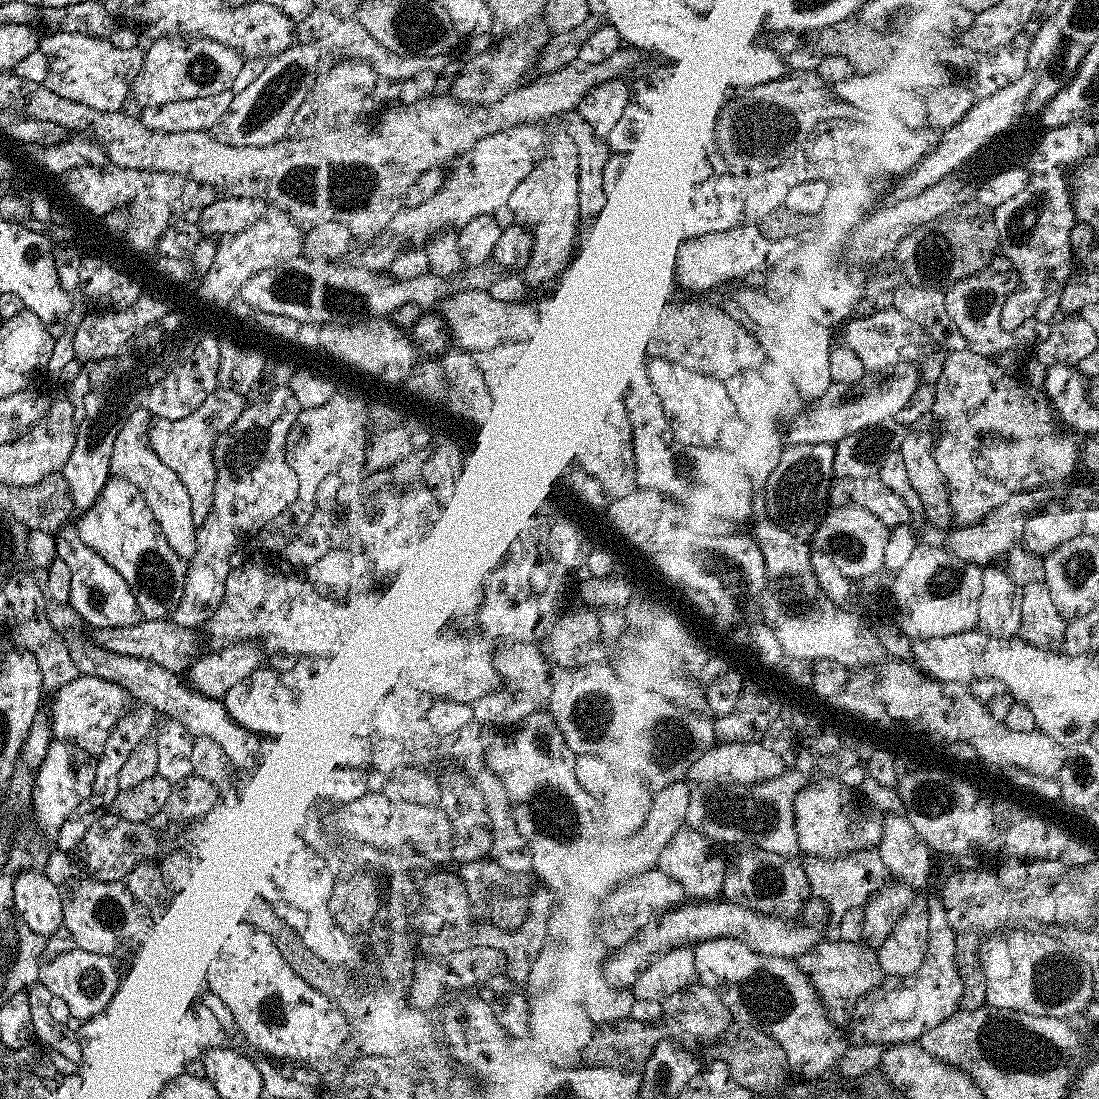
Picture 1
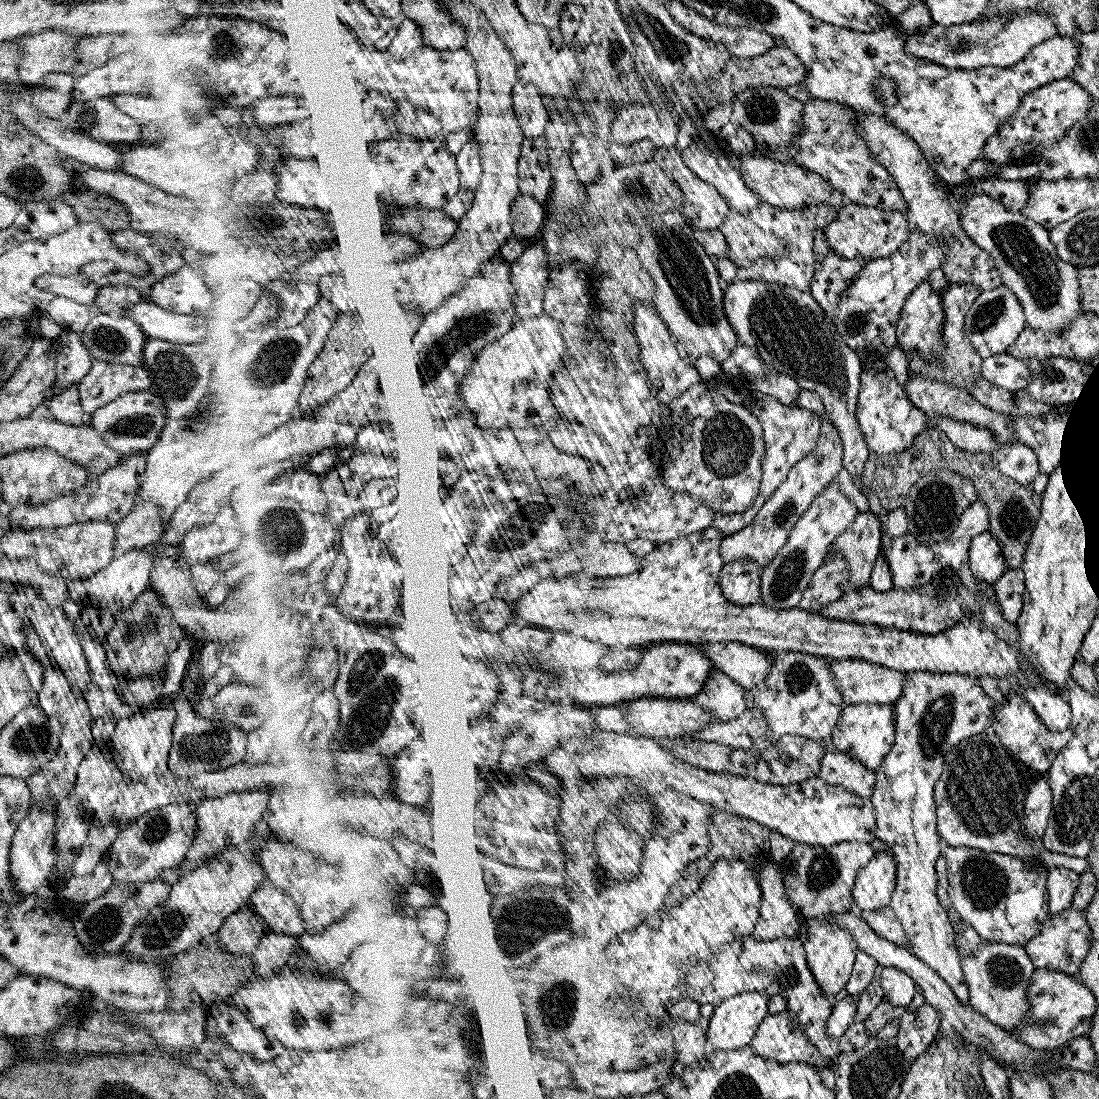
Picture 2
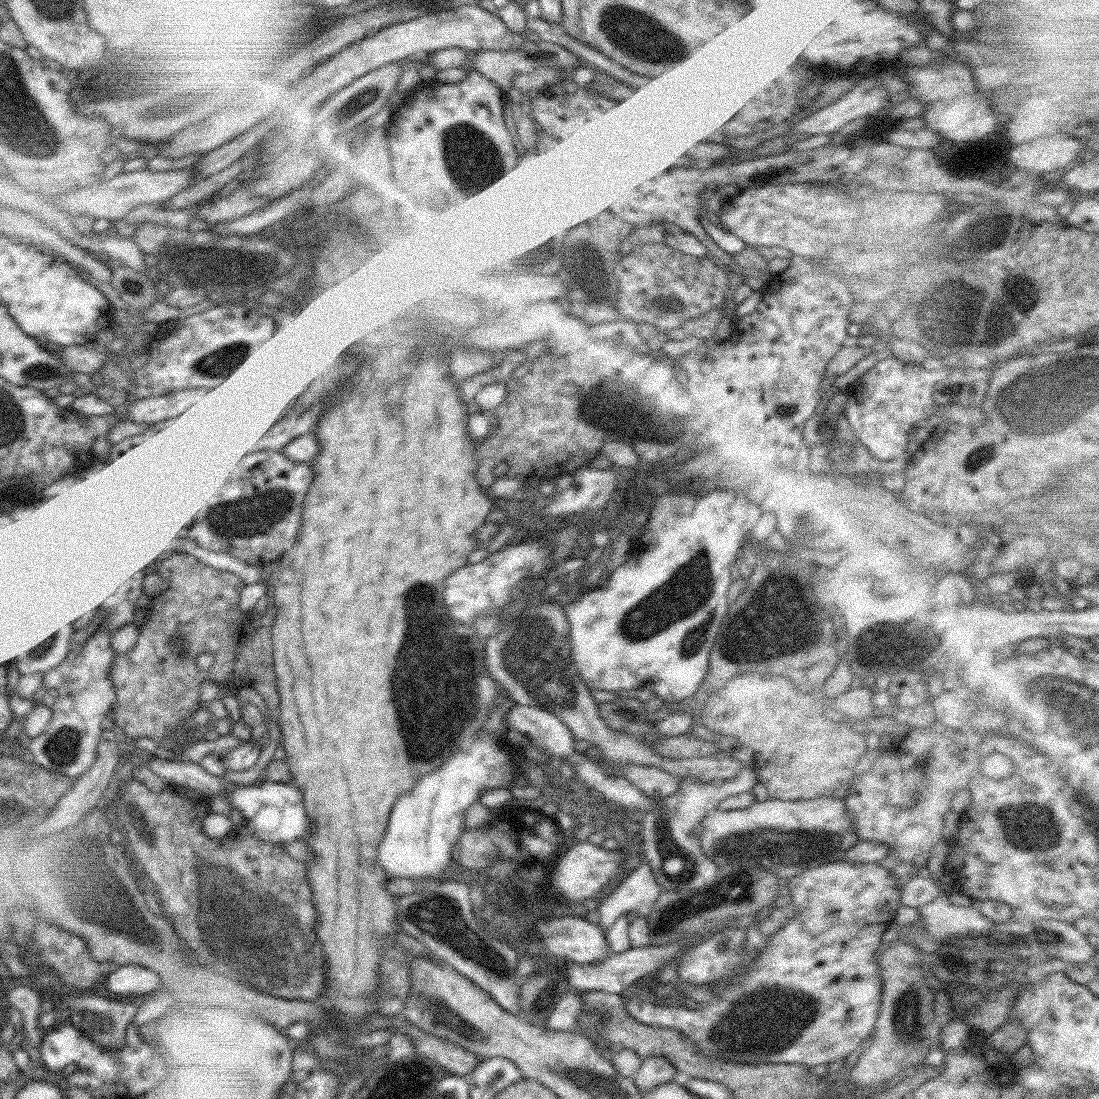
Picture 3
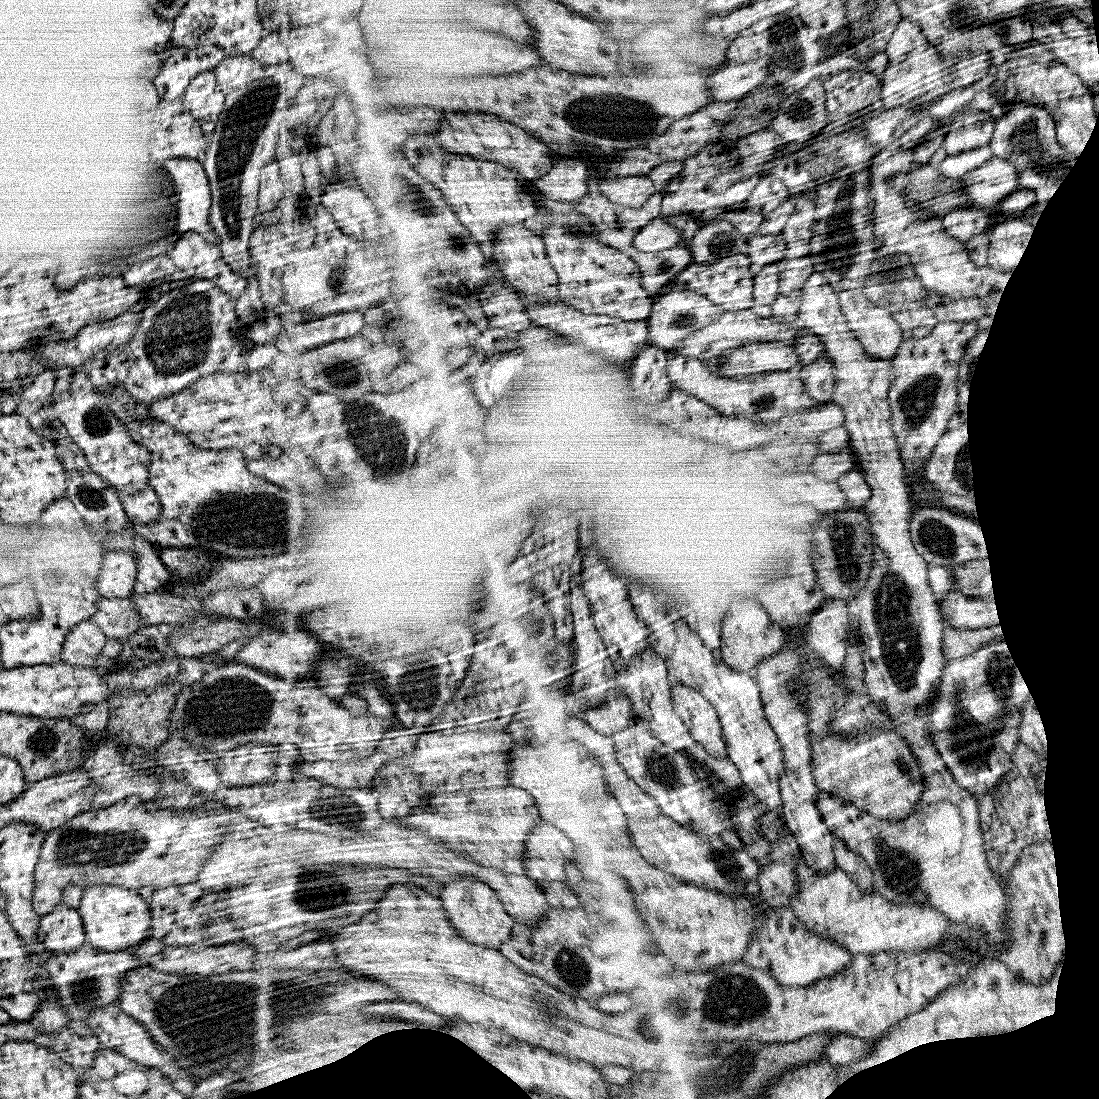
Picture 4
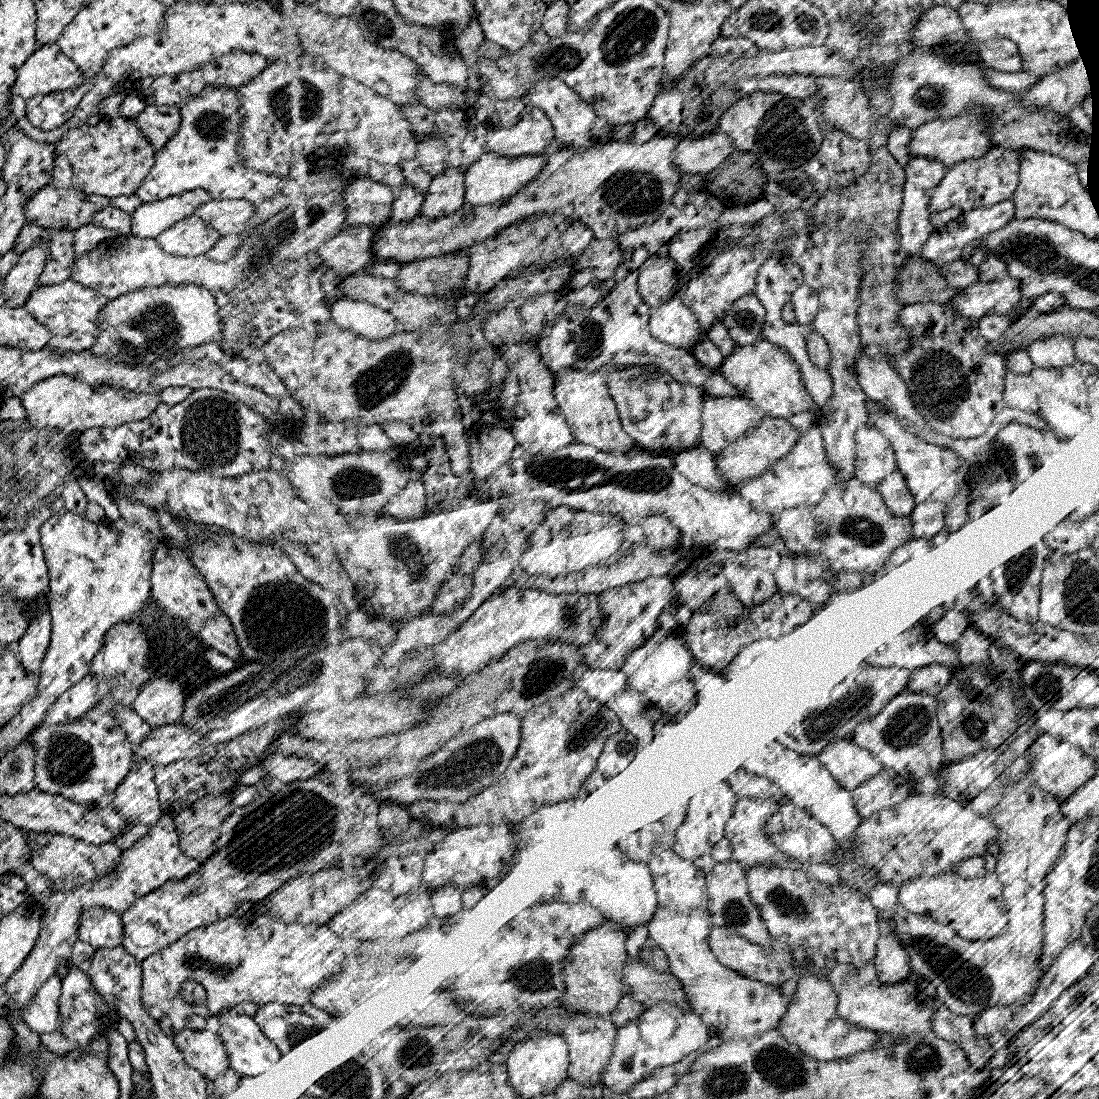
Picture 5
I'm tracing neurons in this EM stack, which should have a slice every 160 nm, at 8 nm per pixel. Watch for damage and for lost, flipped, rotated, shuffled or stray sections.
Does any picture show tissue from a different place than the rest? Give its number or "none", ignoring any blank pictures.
3

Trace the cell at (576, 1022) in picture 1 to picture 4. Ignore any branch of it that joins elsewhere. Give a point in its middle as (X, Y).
(480, 915)

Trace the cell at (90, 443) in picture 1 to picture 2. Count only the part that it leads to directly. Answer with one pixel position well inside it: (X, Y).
(788, 330)

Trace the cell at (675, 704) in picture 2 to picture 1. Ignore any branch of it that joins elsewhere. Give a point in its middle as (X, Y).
(337, 785)

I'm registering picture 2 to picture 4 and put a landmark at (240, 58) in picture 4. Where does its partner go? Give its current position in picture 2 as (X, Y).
(655, 166)

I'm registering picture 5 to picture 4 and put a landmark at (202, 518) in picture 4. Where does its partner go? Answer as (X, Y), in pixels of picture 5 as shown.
(250, 623)

